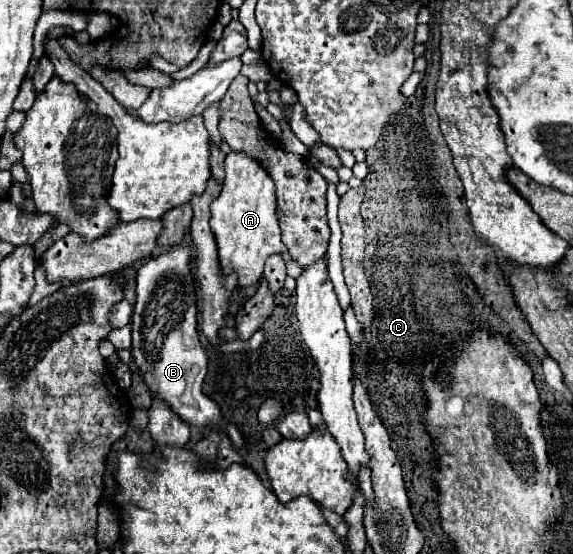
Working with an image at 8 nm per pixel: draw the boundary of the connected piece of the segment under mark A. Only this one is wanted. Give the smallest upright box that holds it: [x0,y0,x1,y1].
[210,151,288,287]

